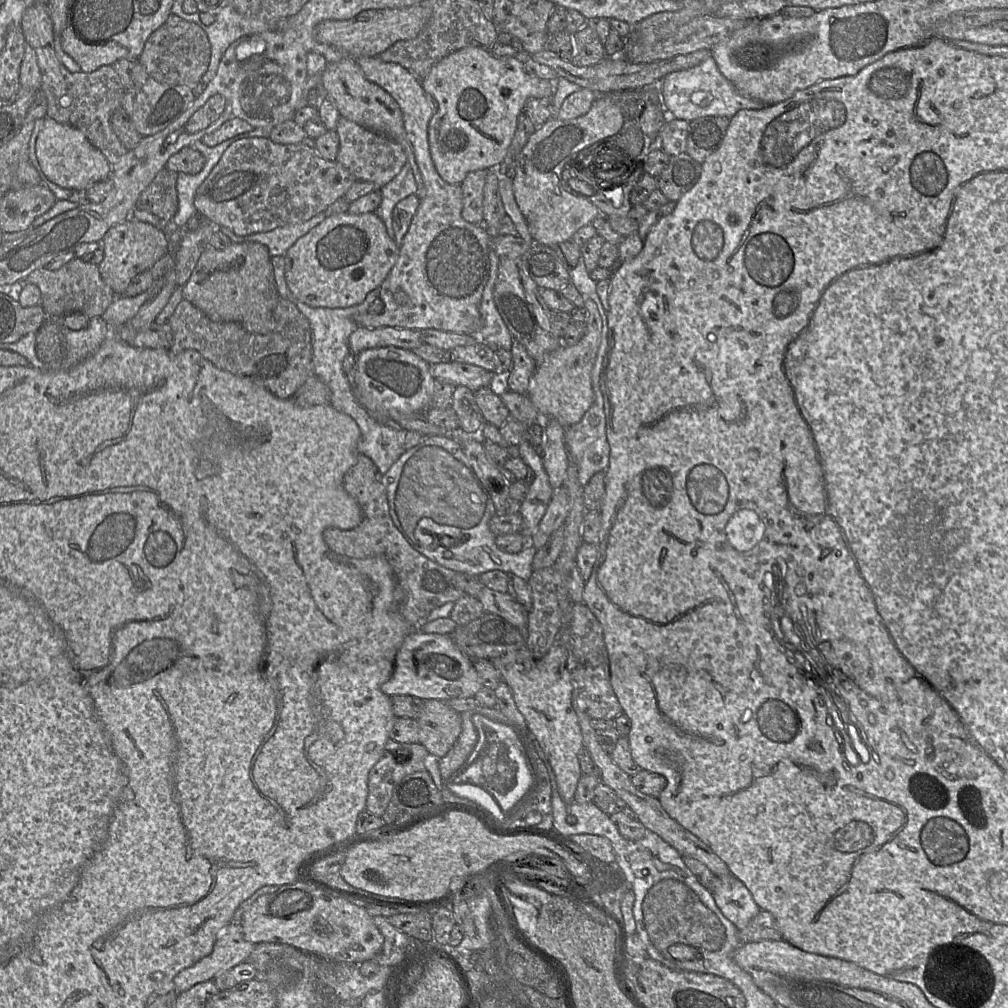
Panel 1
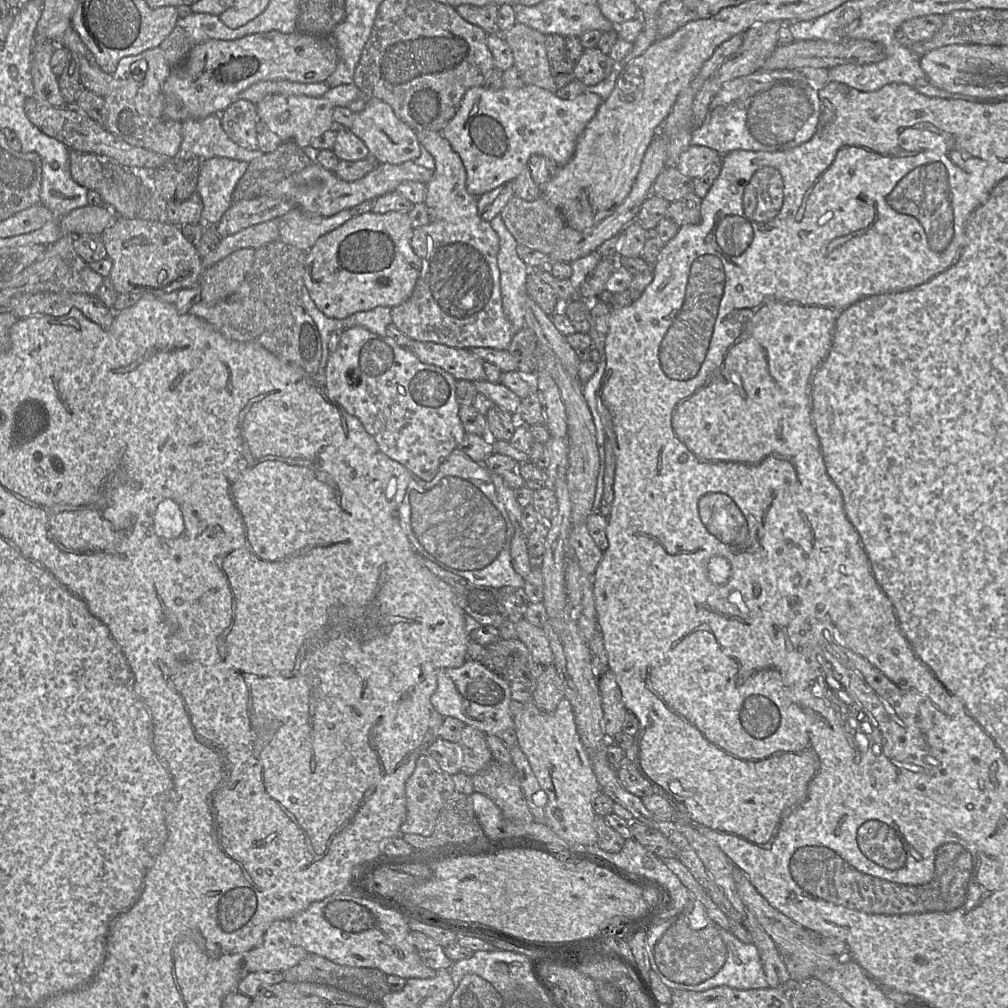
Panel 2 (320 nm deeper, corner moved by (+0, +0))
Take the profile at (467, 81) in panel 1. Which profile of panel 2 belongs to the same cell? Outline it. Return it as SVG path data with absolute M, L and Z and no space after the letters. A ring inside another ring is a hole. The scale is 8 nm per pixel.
M534 85L498 90L472 87L442 134L463 162L467 191L478 198L516 179L534 154L551 159L558 167L568 163L579 137L602 102L599 95L590 92L565 100Z

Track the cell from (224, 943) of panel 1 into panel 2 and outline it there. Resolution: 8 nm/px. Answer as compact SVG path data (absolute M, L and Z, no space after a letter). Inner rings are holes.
M278 920L266 931L263 943L245 954L245 973L283 972L307 955L308 952L296 941L291 920Z

